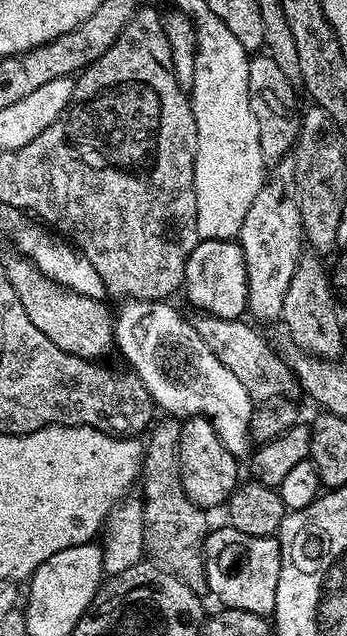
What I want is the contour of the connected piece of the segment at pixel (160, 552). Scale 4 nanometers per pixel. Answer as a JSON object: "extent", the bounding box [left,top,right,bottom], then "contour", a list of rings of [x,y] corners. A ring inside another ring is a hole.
{"extent":[141,416,209,592],"contour":[[[167,416],[162,420],[164,422],[156,421],[154,423],[153,429],[146,435],[143,447],[141,471],[143,549],[146,557],[156,566],[177,576],[190,590],[203,592],[207,590],[203,542],[209,533],[208,511],[202,506],[193,504],[193,500],[189,500],[189,496],[181,484],[181,472],[179,471],[180,419]]]}

